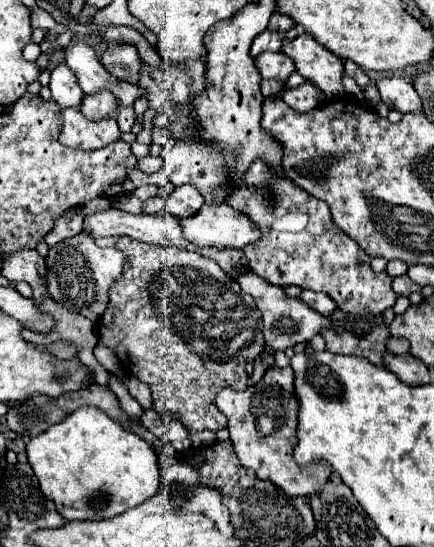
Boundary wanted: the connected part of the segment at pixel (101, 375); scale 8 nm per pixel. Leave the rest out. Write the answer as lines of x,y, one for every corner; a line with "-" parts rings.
47,299
43,305
39,305
39,309
49,313
51,317
55,317
57,325
47,335
37,335
37,333
25,329
22,331
22,337
26,341
37,343
37,345
49,345
58,339
73,343
79,349
81,363
93,369
95,383
107,385
109,373
101,367
101,363
93,355
93,347
99,341
99,337
95,333
95,323
91,323
83,315
75,315
71,311
65,311
57,301
51,301
51,299

